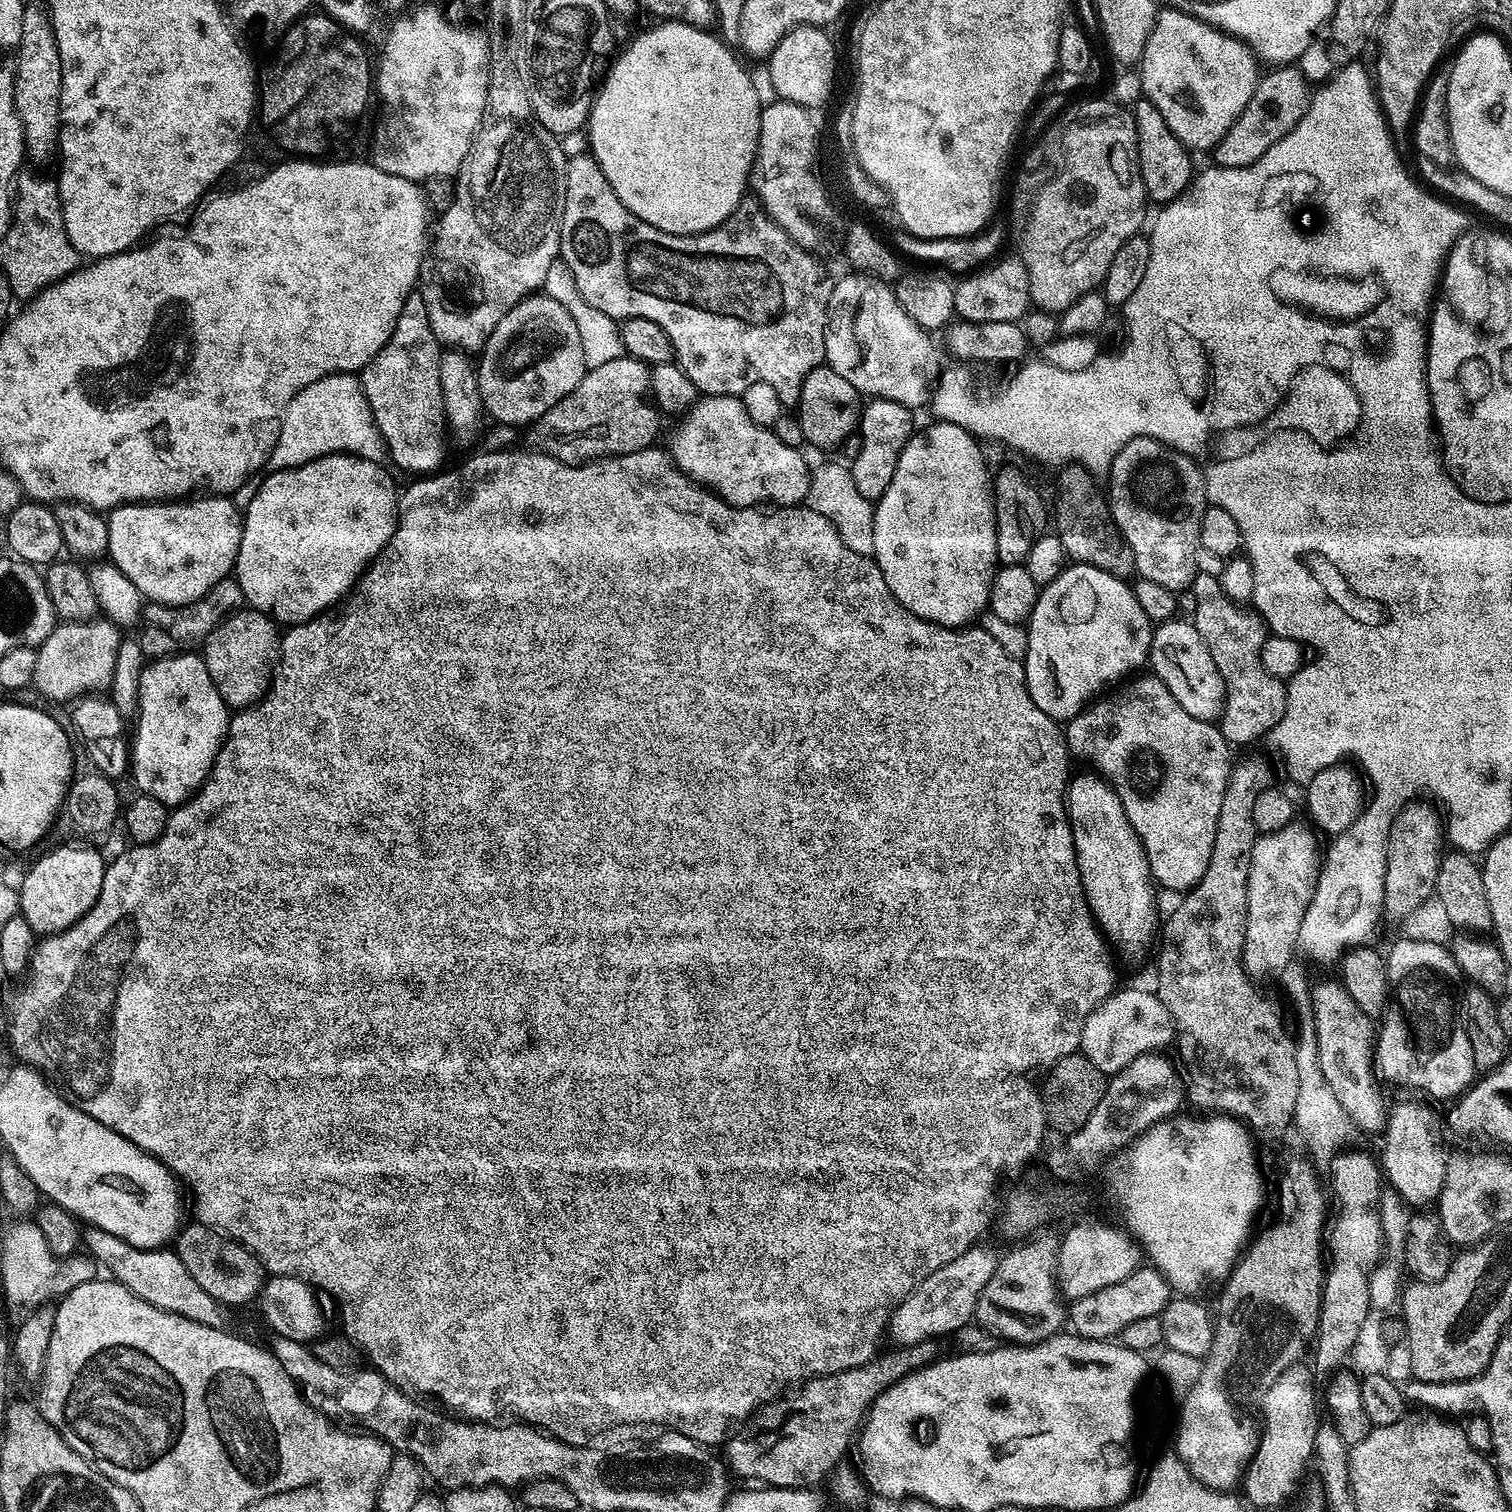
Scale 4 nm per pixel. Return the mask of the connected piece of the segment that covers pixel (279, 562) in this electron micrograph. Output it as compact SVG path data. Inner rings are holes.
M337 454L265 475L256 497L242 512L244 529L234 569L234 579L242 586L249 609L261 612L277 625L291 626L313 620L343 601L396 529L398 487L384 466L361 456Z

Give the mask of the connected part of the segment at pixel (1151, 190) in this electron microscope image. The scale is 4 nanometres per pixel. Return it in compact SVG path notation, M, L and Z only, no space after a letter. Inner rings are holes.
M1141 98L1137 101L1134 105L1134 115L1137 130L1137 162L1140 164L1141 178L1147 192L1147 199L1152 202L1157 200L1157 205L1163 206L1183 197L1189 191L1194 180L1192 160L1188 157L1191 156L1189 149L1185 148L1184 143L1173 134L1170 126L1166 126L1166 118L1162 118L1162 114L1158 114L1158 110L1149 100Z

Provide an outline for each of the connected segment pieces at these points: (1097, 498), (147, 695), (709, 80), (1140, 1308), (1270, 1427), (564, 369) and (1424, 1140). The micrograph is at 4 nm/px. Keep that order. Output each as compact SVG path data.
M1069 464L1063 469L1060 476L1060 501L1056 504L1056 528L1055 535L1059 536L1062 546L1066 550L1069 561L1094 566L1098 570L1106 570L1106 574L1114 574L1114 578L1127 581L1128 575L1136 572L1134 554L1126 542L1126 538L1118 530L1116 523L1112 521L1112 513L1106 503L1103 491L1095 488L1094 477L1080 464Z
M177 654L175 656L166 656L164 660L153 660L145 663L141 674L141 690L140 690L140 715L134 721L134 728L136 728L136 740L131 741L130 744L130 772L131 775L136 775L136 784L141 793L146 796L153 796L158 798L158 802L167 804L169 806L179 806L188 803L200 787L203 786L208 775L212 773L212 767L216 761L216 756L220 752L220 748L224 745L224 738L228 734L228 722L230 719L230 709L225 704L224 699L218 694L218 690L214 686L214 682L210 678L210 674L204 665L203 655L200 654Z
M660 22L657 28L638 35L611 61L610 67L599 85L592 102L592 112L588 116L586 133L590 145L590 154L598 162L602 174L606 174L606 182L618 194L622 206L633 212L642 222L650 222L658 230L666 230L666 234L693 236L699 232L708 232L716 228L724 220L732 217L732 212L745 199L746 189L750 184L752 164L756 160L756 147L760 141L760 110L762 99L756 93L748 72L736 61L729 45L719 35L711 31L695 28L679 22Z
M1151 1266L1137 1267L1120 1282L1113 1285L1102 1286L1102 1290L1094 1290L1094 1294L1086 1294L1086 1298L1078 1298L1071 1301L1066 1312L1066 1320L1071 1331L1082 1338L1091 1340L1111 1341L1119 1337L1130 1322L1138 1318L1150 1318L1159 1316L1170 1299L1170 1289L1163 1276Z
M1297 1362L1286 1366L1278 1378L1270 1386L1270 1390L1262 1393L1262 1431L1260 1434L1260 1445L1256 1448L1256 1453L1252 1455L1252 1461L1246 1465L1246 1471L1242 1481L1243 1495L1248 1495L1249 1505L1257 1504L1260 1508L1268 1508L1271 1504L1280 1504L1284 1500L1284 1495L1288 1492L1288 1487L1292 1484L1292 1479L1303 1470L1304 1466L1309 1465L1310 1459L1314 1454L1314 1438L1318 1427L1316 1420L1316 1400L1318 1404L1318 1392L1312 1385L1313 1369L1307 1368L1304 1362Z
M527 296L494 326L478 356L476 381L484 412L500 424L531 425L581 382L586 369L578 326L554 298Z
M1400 1100L1391 1105L1388 1123L1382 1133L1384 1149L1378 1155L1383 1175L1391 1189L1405 1205L1435 1201L1440 1195L1446 1174L1446 1151L1444 1152L1444 1124L1440 1116L1428 1104L1420 1100Z

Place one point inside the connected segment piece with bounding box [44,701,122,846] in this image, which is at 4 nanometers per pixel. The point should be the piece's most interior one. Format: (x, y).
(91, 808)

